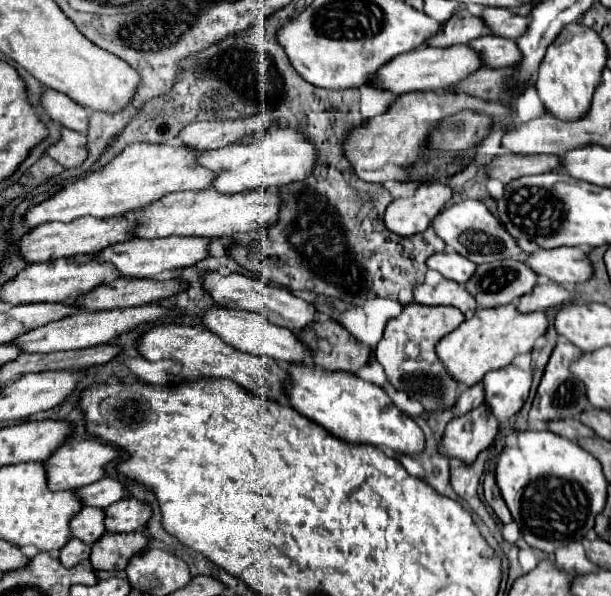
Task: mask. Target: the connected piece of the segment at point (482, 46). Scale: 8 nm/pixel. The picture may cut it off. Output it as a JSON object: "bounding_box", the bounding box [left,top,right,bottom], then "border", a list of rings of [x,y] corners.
{"bounding_box":[469,35,519,69],"border":[[[487,35],[473,39],[469,43],[485,61],[487,67],[499,69],[499,67],[509,67],[519,59],[519,47],[515,47],[513,39],[499,39],[497,35]]]}

